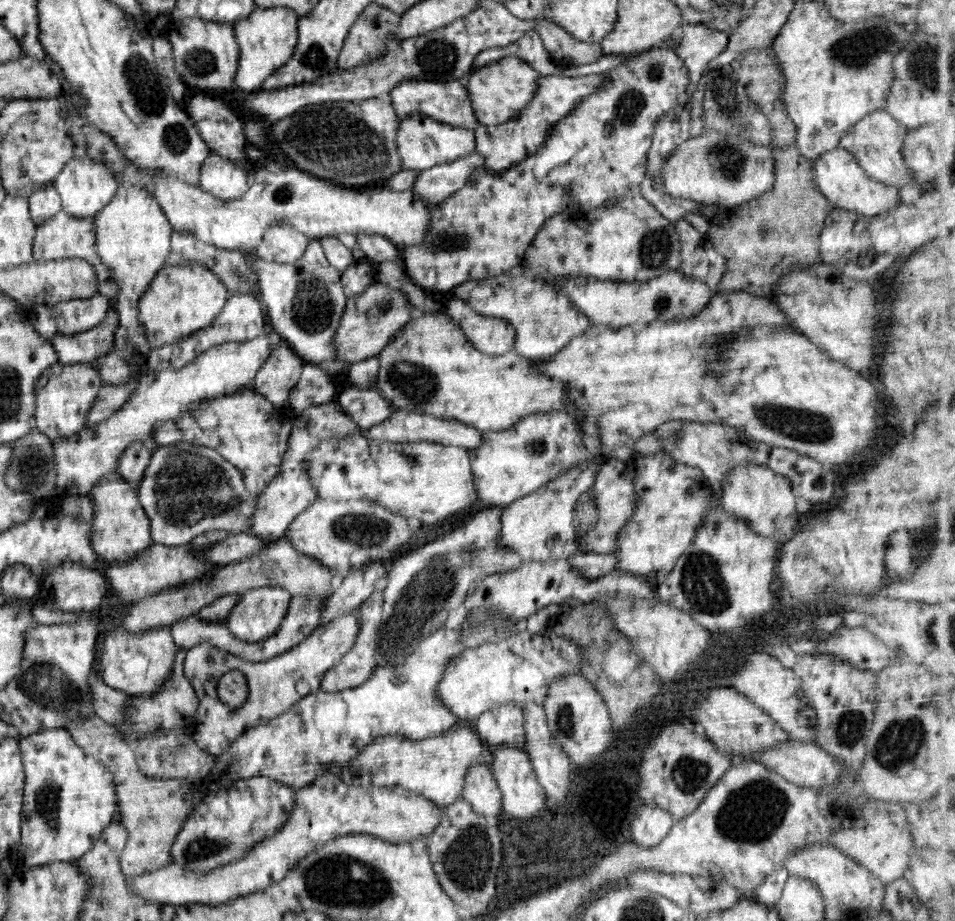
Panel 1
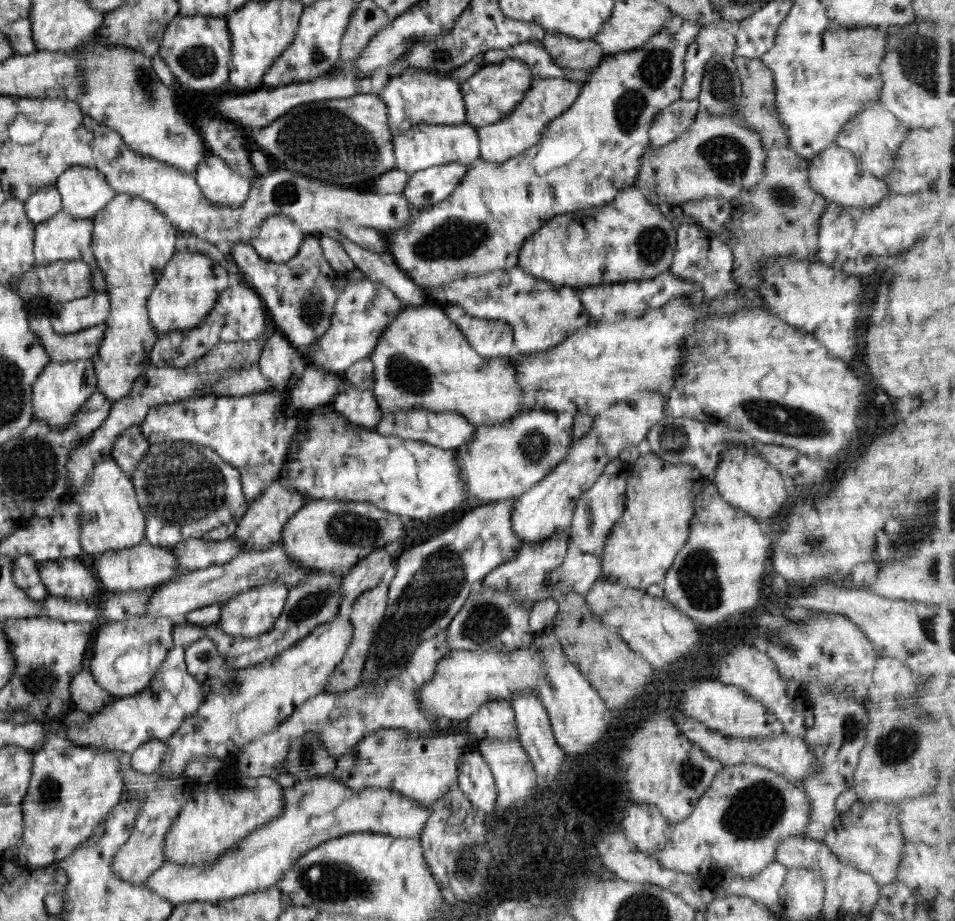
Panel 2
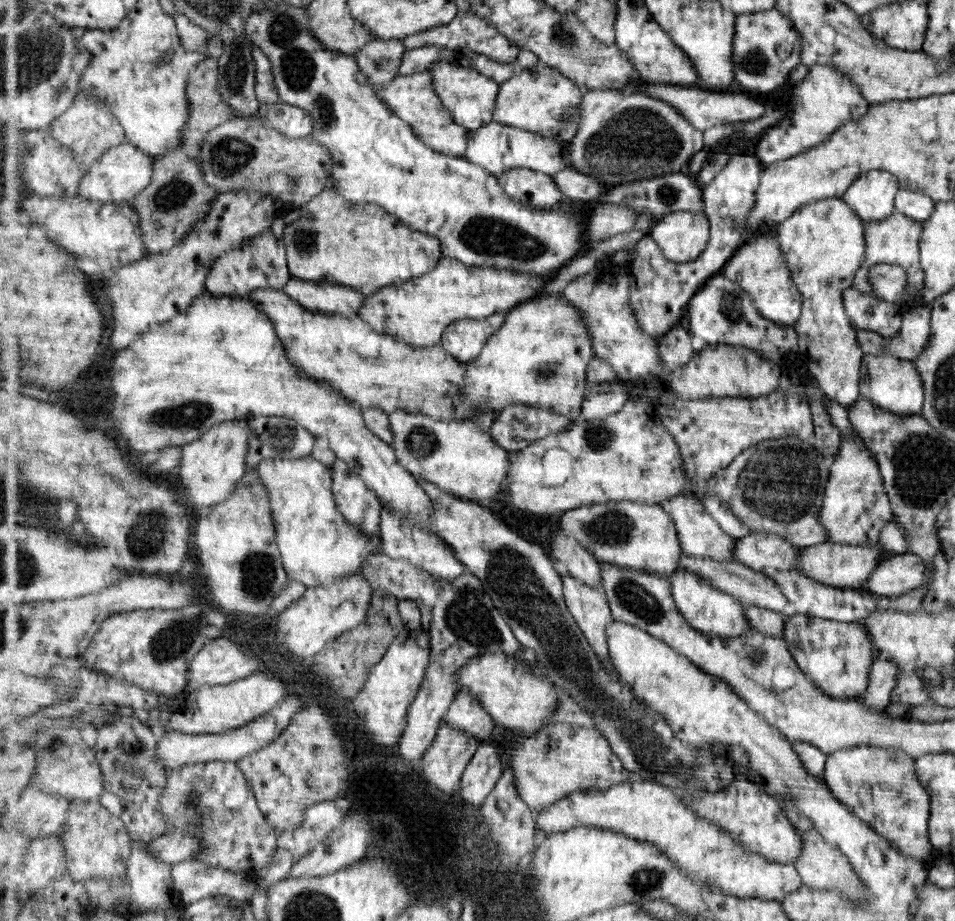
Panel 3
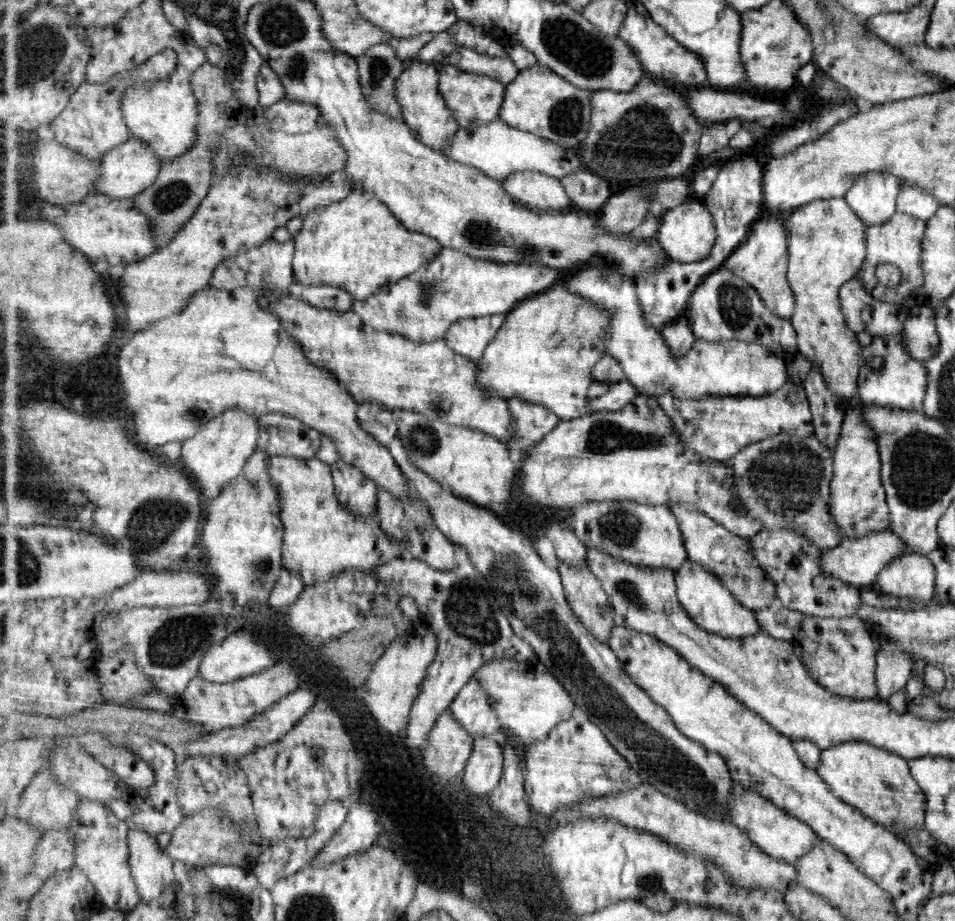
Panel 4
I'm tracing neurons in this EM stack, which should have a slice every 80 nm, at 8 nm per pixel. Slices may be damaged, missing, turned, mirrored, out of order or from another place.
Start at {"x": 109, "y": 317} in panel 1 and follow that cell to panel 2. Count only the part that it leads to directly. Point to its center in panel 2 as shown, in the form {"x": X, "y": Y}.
{"x": 81, "y": 346}

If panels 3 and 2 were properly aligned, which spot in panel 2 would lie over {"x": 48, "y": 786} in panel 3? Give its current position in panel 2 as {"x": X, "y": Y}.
{"x": 906, "y": 786}

